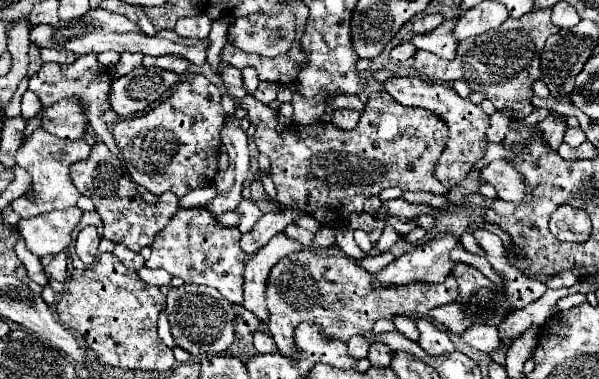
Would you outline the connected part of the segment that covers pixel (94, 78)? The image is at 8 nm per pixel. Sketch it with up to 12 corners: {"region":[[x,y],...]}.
{"region":[[96,53],[44,63],[30,79],[44,107],[80,97],[98,141],[114,145],[102,115],[112,71]]}

